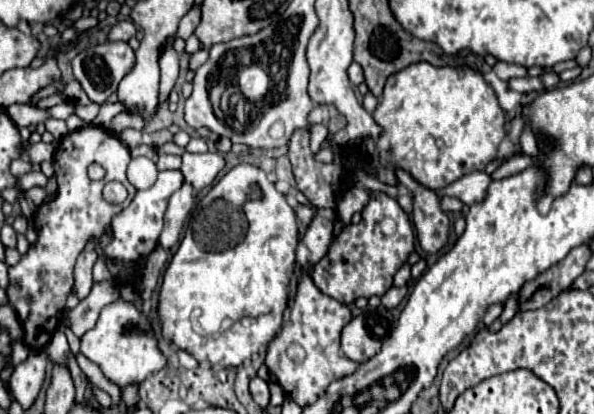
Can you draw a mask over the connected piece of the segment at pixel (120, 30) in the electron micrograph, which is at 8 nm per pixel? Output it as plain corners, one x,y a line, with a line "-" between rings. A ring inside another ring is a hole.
124,20
124,22
118,22
118,24
110,30
108,40
110,40
110,42
114,42
114,40
126,40
126,42
128,42
132,36
136,36
136,26
134,26
132,20

